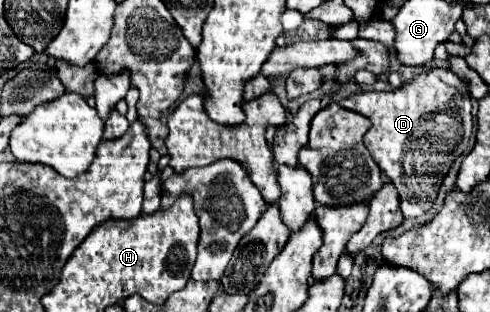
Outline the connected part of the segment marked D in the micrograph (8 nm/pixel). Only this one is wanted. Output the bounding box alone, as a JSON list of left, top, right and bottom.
[337,69,473,219]

